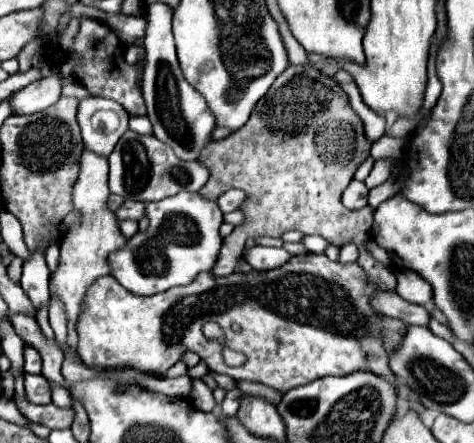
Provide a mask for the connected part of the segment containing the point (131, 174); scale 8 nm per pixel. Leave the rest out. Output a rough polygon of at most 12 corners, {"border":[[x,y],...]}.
{"border":[[127,130],[109,154],[109,188],[157,202],[199,192],[209,172],[155,136]]}

